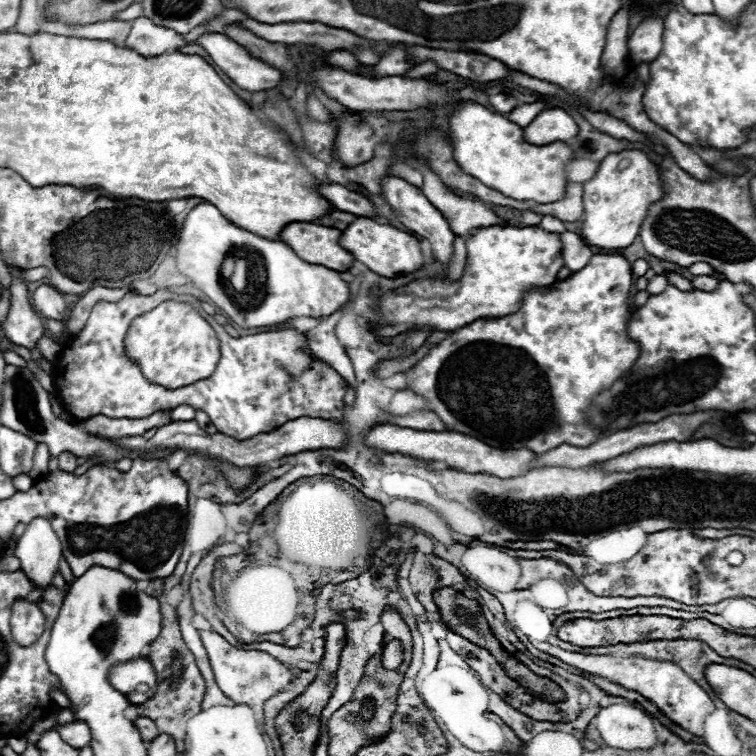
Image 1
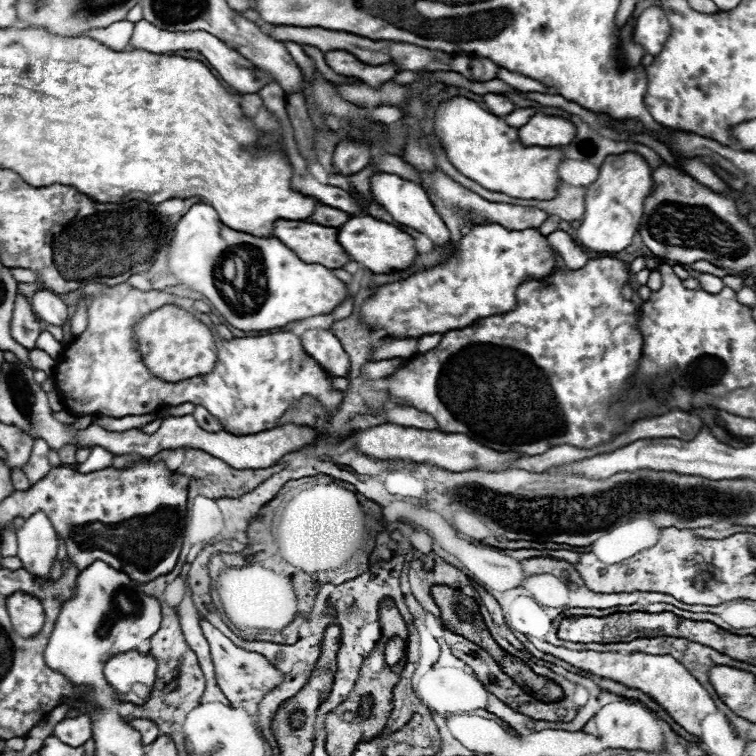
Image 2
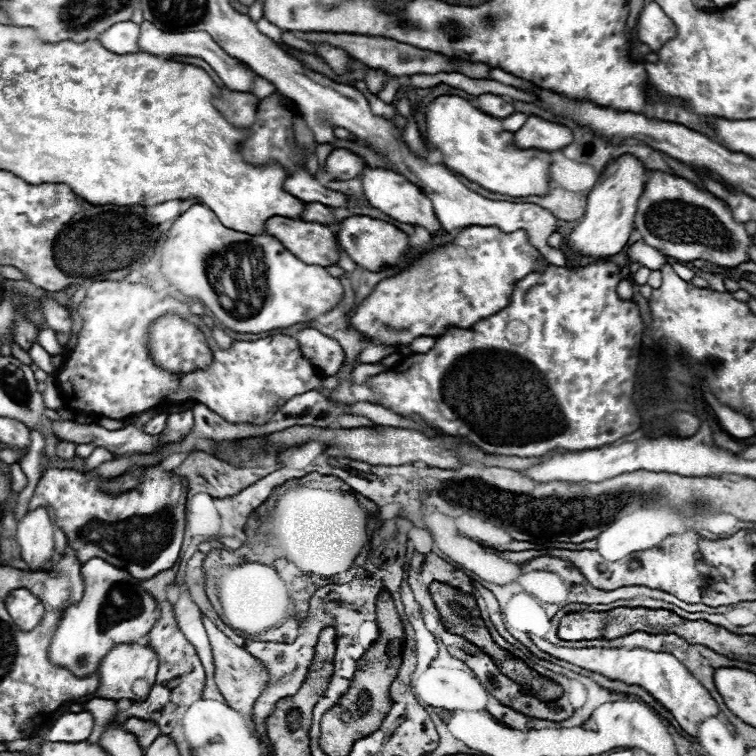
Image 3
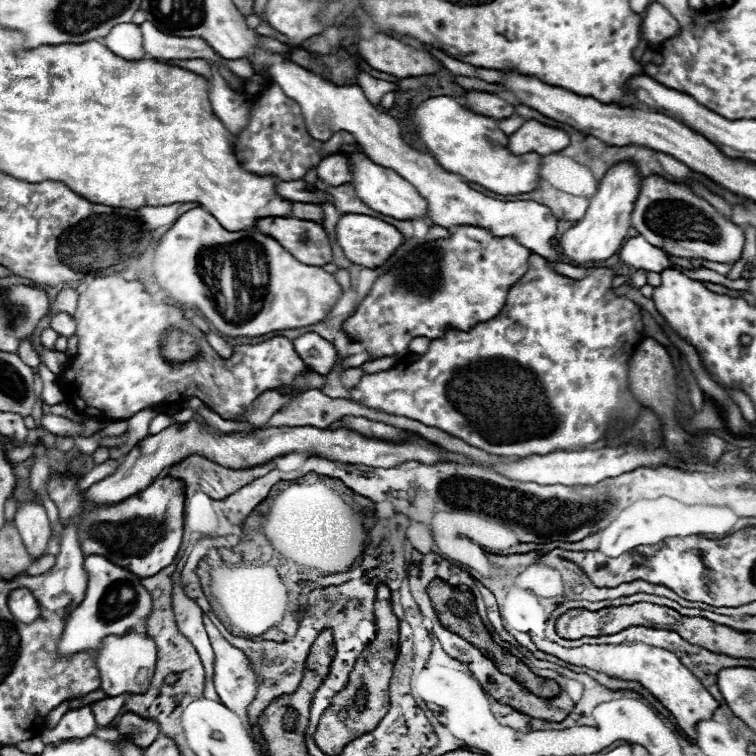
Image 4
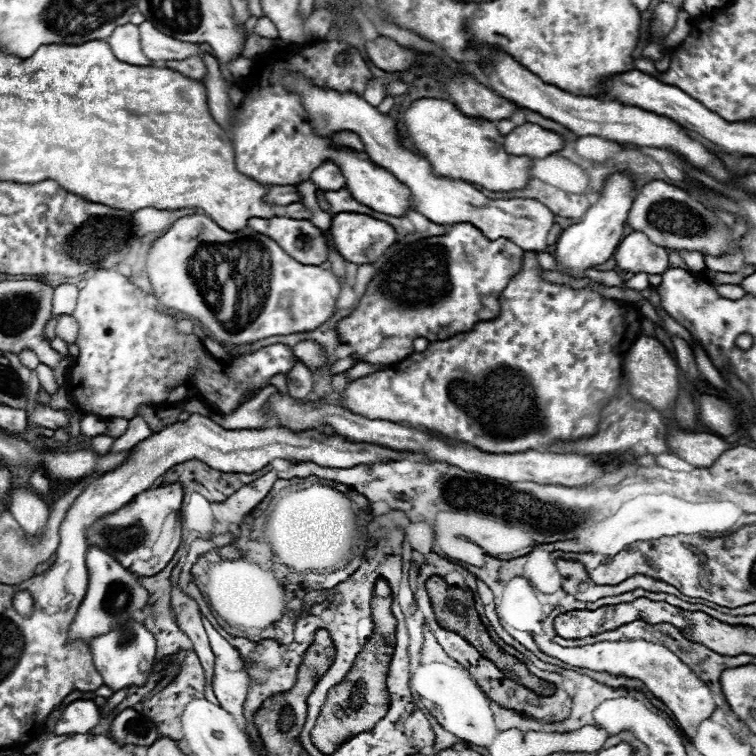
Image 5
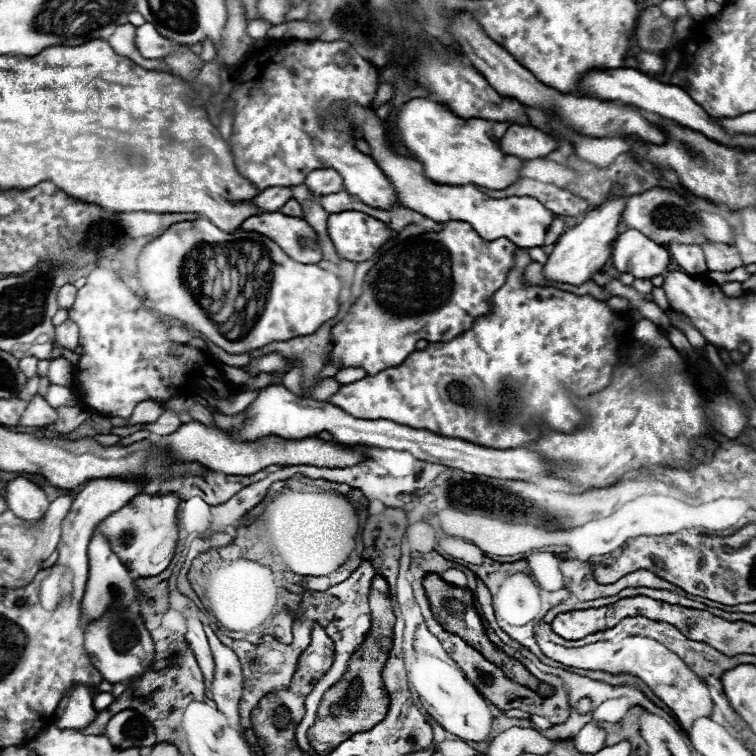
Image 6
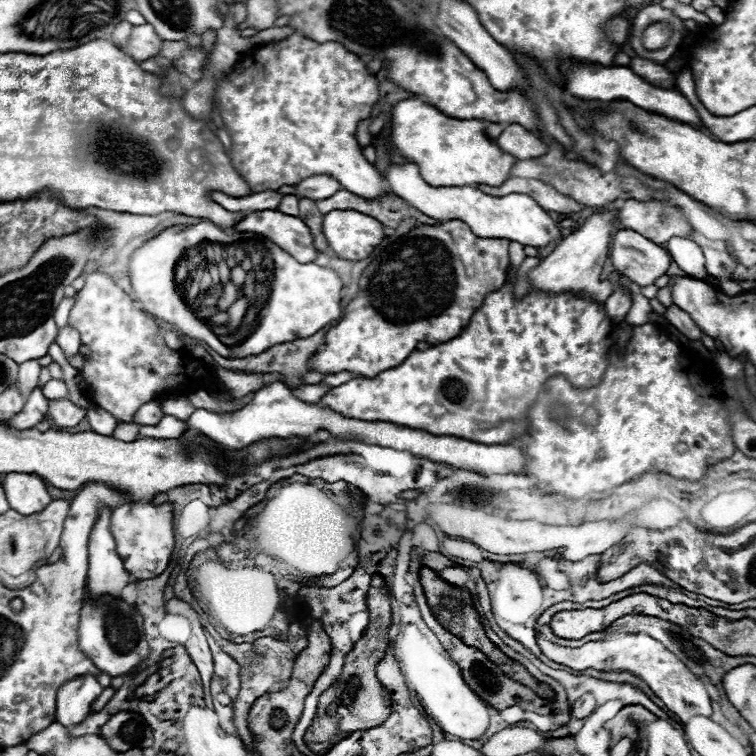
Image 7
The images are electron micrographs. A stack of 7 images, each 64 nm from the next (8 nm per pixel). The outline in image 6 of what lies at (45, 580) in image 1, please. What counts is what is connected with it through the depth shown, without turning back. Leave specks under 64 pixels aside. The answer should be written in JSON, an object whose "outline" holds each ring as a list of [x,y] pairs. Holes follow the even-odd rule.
{"outline":[[[14,478],[6,486],[6,504],[18,518],[36,524],[42,520],[42,514],[46,514],[50,502],[36,482]]]}

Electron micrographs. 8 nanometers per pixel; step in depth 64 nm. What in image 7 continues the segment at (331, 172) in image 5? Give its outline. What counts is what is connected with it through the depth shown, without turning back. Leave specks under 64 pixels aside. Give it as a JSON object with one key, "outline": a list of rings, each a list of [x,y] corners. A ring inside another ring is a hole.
{"outline":[[[314,174],[306,180],[302,180],[300,184],[296,184],[294,188],[296,188],[298,196],[310,198],[310,200],[324,200],[324,198],[330,198],[332,194],[336,194],[338,190],[342,190],[340,182],[328,174]]]}

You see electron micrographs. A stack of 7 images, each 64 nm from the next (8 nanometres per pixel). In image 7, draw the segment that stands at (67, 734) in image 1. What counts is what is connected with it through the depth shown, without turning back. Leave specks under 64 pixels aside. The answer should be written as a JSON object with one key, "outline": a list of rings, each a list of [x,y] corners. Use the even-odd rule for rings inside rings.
{"outline":[[[82,676],[66,682],[56,696],[56,722],[76,726],[92,712],[92,702],[102,694],[102,686],[94,676]]]}

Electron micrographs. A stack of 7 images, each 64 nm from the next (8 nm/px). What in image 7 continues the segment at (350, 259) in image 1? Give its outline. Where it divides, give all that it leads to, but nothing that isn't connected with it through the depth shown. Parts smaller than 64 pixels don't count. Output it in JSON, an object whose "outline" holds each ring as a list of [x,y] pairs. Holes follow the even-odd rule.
{"outline":[[[262,210],[248,214],[234,228],[238,232],[256,232],[266,236],[302,264],[312,262],[318,256],[310,228],[296,216],[288,216],[278,210]]]}

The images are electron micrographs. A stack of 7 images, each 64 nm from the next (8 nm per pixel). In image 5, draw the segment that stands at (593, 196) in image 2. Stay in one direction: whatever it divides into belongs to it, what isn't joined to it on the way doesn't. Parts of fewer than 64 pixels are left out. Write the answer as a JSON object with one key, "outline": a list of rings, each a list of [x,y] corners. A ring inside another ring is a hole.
{"outline":[[[614,172],[608,180],[606,186],[602,186],[600,198],[590,206],[590,210],[584,214],[584,218],[578,224],[572,224],[566,228],[556,242],[554,258],[560,266],[570,270],[570,276],[580,278],[584,270],[592,268],[594,264],[606,262],[618,248],[618,244],[624,238],[624,226],[628,212],[632,208],[634,200],[634,182],[626,172]]]}

